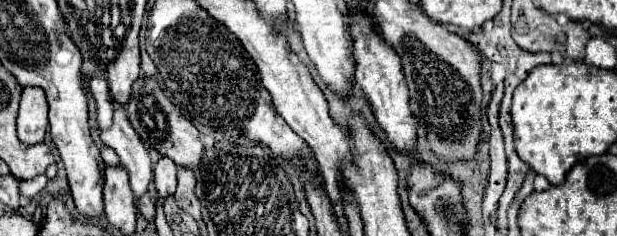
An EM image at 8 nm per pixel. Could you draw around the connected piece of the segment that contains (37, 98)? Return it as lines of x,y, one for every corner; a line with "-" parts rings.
27,86
21,92
17,132
25,144
41,142
47,128
47,98
37,86

